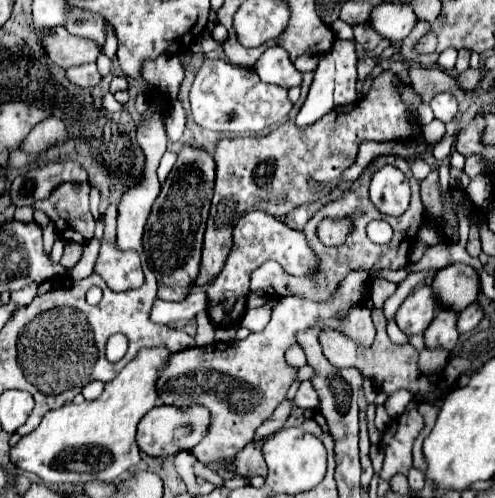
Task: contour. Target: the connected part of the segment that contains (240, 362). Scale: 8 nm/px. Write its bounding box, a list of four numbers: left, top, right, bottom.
[157,272,371,466]

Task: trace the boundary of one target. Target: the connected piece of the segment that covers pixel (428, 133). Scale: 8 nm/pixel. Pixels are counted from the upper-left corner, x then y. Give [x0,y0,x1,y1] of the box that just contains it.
[423,122,443,144]

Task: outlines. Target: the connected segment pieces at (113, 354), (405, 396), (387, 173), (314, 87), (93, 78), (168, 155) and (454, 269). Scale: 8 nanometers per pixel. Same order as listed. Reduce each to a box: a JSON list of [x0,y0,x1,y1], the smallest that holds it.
[[106,333,128,362],[385,390,413,418],[371,166,409,216],[295,54,335,128],[65,64,101,88],[157,151,177,184],[431,264,479,312]]

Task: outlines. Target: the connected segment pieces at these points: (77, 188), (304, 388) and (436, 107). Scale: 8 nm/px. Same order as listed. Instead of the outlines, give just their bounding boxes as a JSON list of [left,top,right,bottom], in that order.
[[35,184,95,244],[295,382,319,408],[431,92,459,124]]

